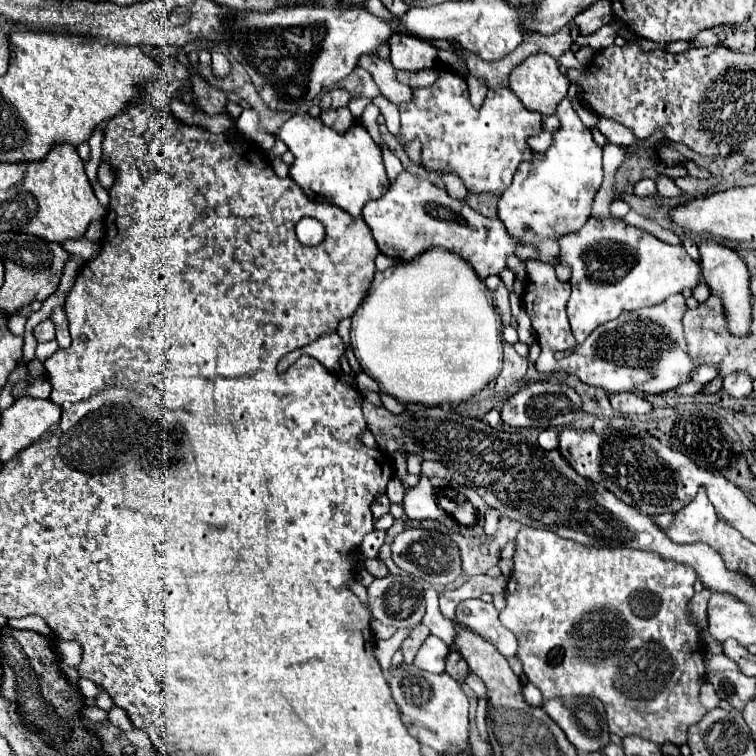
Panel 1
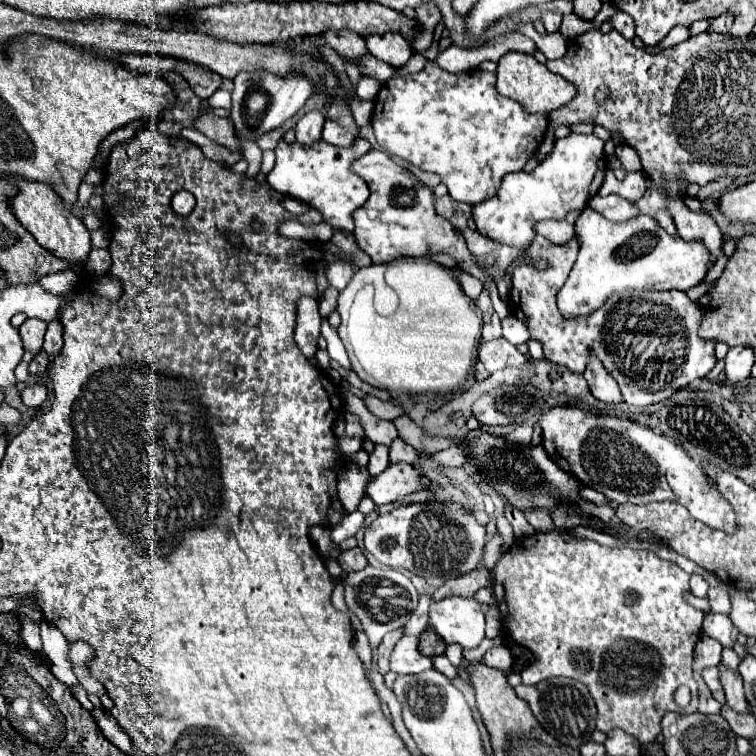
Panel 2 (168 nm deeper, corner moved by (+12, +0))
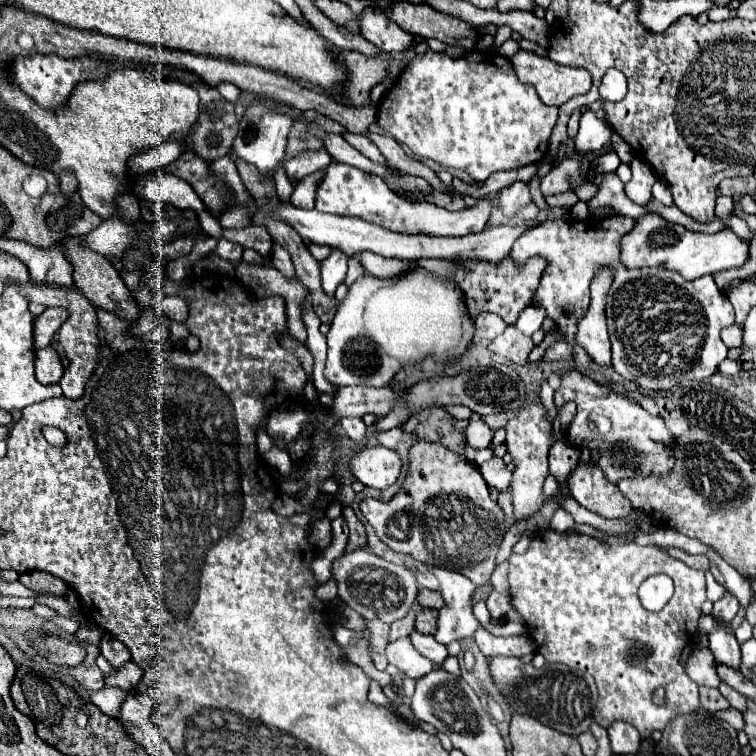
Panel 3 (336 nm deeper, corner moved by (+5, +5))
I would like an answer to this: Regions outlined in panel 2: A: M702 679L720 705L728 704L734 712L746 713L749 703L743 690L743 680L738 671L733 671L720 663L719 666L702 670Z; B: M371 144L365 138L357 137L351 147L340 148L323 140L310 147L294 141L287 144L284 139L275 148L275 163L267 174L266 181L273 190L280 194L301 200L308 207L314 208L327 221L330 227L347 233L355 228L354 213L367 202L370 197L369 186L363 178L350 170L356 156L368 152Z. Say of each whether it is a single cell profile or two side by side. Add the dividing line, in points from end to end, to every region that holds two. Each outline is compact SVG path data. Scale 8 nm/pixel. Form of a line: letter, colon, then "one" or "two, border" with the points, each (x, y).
A: two, border (718, 667), (718, 678), (727, 703)
B: one

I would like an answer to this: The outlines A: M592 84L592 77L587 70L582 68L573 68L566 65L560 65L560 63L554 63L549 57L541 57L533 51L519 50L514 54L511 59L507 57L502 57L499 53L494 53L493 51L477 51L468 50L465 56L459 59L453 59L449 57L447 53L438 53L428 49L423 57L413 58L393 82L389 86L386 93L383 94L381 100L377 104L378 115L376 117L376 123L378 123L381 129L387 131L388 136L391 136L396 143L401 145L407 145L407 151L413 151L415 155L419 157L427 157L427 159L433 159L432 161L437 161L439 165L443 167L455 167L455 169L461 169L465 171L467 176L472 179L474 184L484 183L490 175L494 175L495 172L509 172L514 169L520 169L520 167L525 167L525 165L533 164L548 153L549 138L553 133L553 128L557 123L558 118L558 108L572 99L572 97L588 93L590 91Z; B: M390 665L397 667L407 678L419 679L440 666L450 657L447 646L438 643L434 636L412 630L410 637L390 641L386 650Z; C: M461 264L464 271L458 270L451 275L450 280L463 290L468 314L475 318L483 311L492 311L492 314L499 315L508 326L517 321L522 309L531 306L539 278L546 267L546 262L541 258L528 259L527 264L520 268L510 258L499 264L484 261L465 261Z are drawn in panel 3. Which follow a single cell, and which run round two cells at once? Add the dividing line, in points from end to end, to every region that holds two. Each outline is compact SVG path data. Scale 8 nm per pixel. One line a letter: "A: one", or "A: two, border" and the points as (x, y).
A: two, border (510, 60), (516, 77), (521, 82), (530, 84), (536, 94), (546, 104), (557, 108)
B: two, border (410, 637), (412, 644), (434, 665)
C: one

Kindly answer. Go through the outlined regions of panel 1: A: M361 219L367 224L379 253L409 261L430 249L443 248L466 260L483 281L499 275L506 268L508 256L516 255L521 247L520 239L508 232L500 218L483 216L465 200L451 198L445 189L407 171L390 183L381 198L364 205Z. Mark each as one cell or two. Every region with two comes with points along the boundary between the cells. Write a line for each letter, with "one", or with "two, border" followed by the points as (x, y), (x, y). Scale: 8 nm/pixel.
A: one

